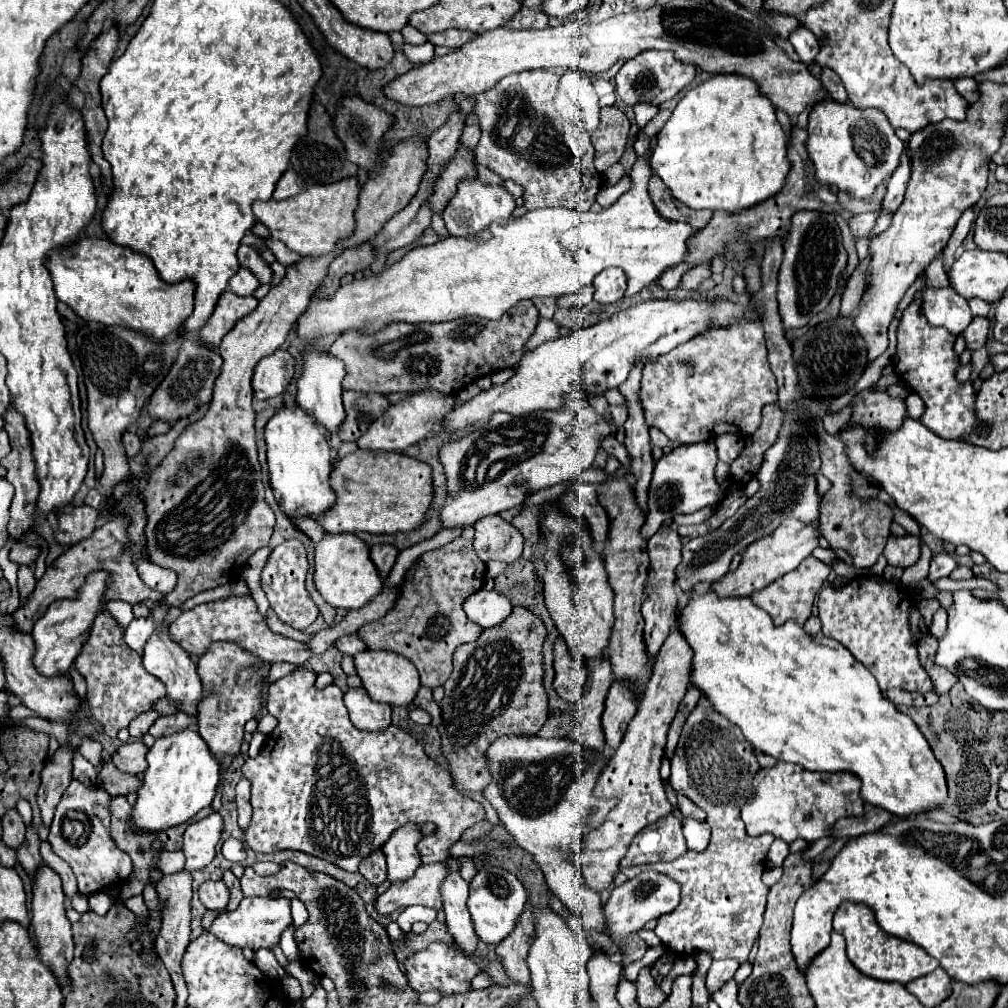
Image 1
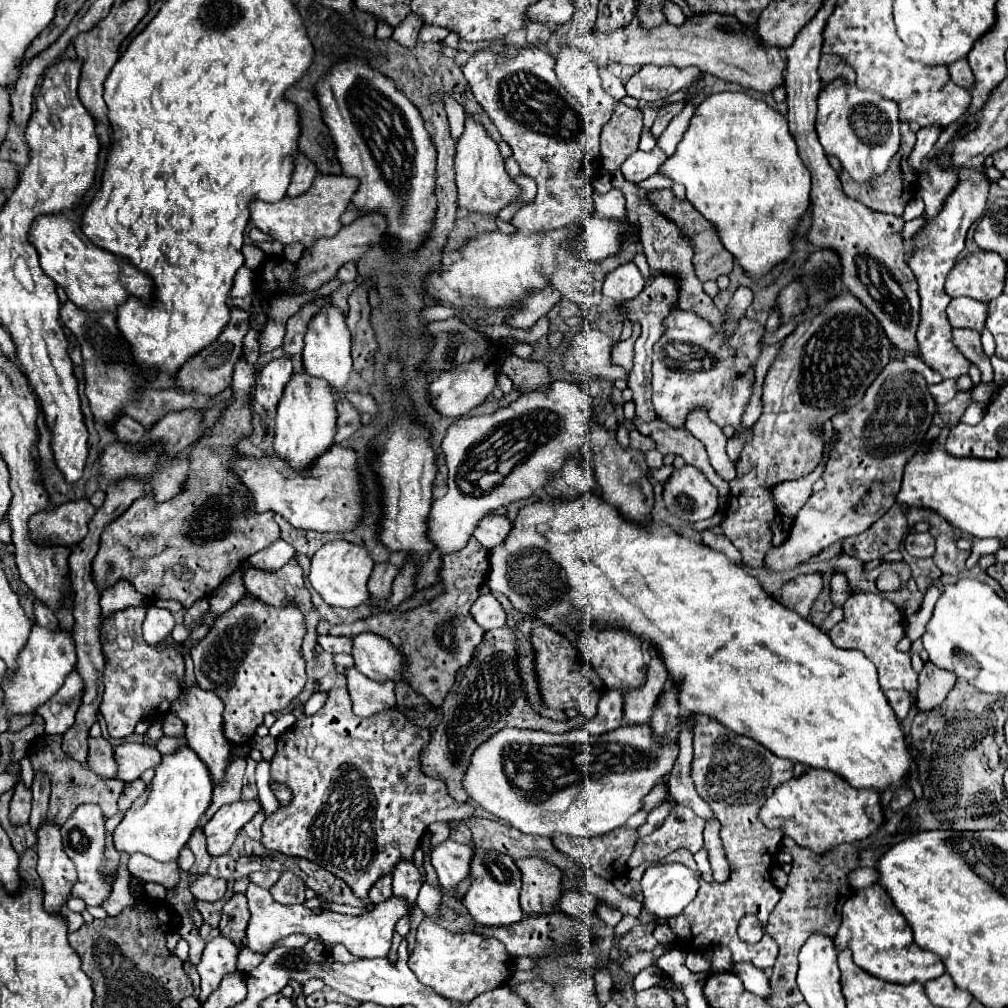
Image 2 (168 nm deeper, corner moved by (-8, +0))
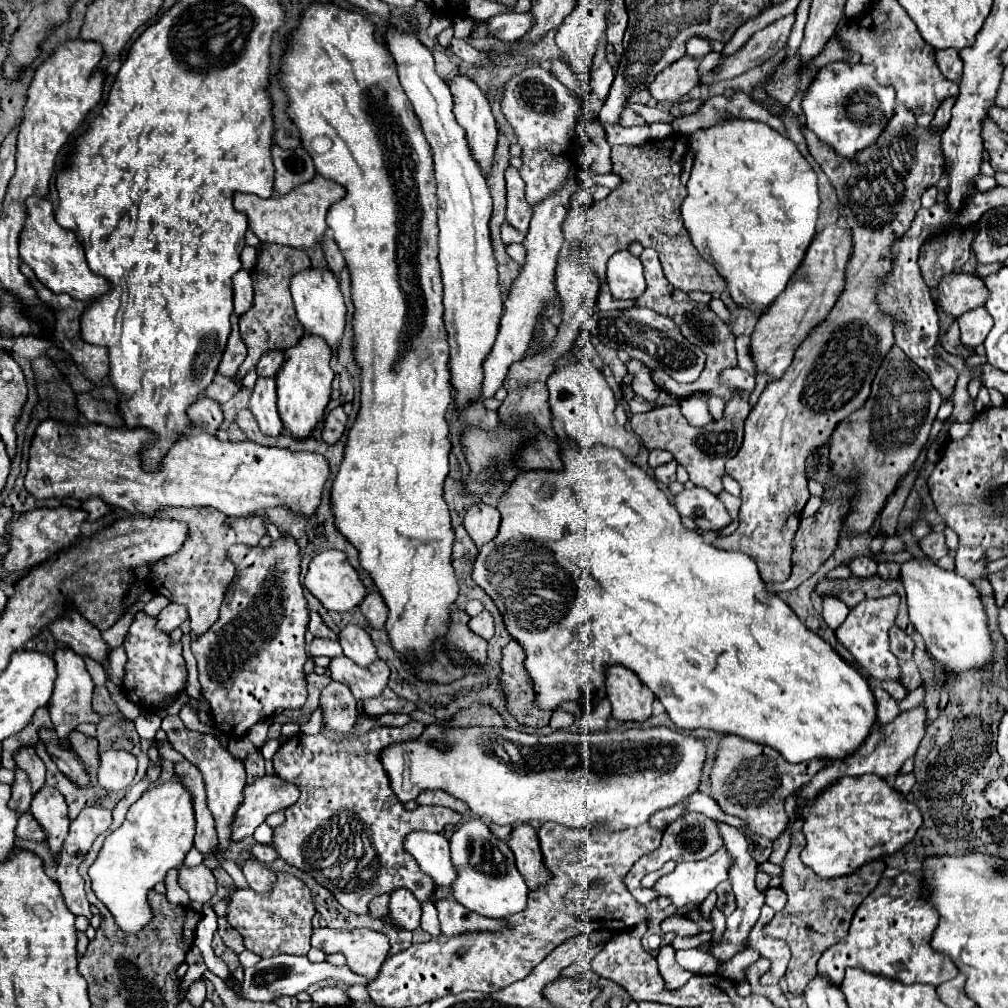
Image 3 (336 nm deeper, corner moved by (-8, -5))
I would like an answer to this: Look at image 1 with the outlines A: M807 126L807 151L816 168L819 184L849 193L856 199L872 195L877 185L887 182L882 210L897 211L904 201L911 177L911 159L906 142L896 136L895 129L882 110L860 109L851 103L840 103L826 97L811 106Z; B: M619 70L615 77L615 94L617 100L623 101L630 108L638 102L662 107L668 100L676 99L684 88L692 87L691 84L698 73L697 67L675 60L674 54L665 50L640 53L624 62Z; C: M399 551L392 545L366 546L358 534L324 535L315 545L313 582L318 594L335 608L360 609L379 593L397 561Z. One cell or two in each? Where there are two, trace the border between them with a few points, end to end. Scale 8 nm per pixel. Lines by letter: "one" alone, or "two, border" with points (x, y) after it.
A: two, border (905, 148), (897, 165), (887, 181)
B: one
C: two, border (370, 548), (369, 559), (377, 574), (384, 580)

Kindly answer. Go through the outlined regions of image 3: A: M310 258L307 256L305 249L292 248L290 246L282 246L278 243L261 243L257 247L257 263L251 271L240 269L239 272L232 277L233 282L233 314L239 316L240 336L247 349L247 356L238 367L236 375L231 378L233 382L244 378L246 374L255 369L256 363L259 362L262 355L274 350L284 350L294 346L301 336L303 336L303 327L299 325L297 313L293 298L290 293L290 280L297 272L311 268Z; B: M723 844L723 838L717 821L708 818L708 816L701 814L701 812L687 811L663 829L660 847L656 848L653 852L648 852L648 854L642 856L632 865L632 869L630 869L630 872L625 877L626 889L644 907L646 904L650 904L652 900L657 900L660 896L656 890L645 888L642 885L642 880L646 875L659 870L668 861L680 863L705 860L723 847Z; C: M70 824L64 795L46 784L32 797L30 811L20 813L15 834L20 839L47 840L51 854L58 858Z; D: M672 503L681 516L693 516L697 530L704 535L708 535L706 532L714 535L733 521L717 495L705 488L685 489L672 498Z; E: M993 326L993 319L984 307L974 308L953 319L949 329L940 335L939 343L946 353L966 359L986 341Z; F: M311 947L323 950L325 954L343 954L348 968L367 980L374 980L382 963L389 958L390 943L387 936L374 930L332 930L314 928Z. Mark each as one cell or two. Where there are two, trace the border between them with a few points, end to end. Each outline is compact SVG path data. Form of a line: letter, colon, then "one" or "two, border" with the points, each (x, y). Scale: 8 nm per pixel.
A: two, border (249, 271), (252, 280), (253, 299), (251, 306), (239, 316)
B: one
C: two, border (30, 811), (33, 818), (46, 834), (47, 839)
D: one
E: two, border (957, 319), (960, 341), (966, 348), (971, 350)
F: one

